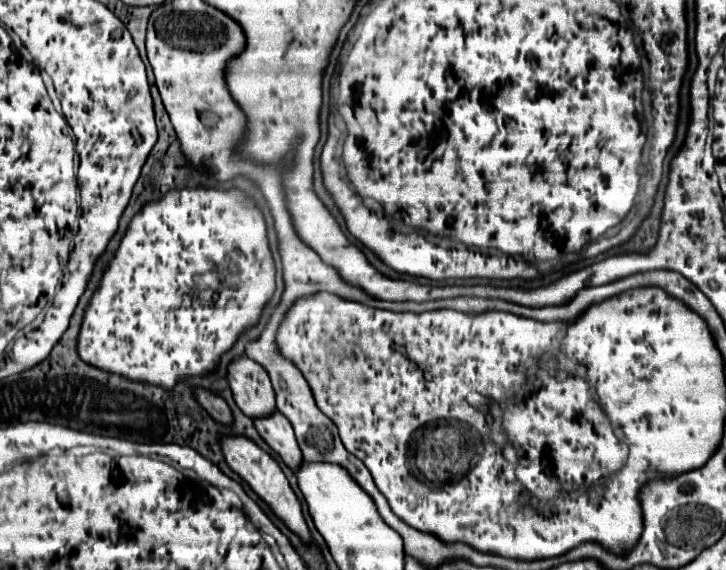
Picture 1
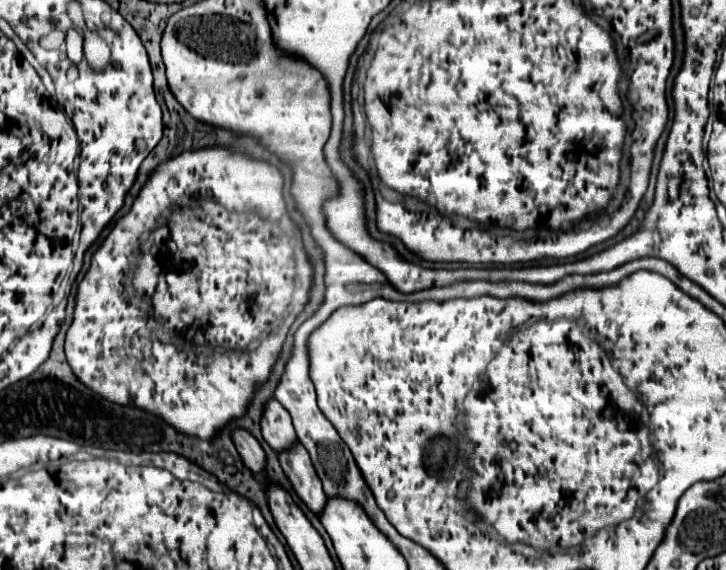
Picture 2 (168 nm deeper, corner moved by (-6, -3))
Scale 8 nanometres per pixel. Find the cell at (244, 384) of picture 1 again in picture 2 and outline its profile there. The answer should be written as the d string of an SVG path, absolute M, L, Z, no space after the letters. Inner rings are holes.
M274 397L268 399L268 403L264 405L260 427L262 427L262 437L274 451L290 447L296 441L292 419L288 411L284 411L284 407Z

